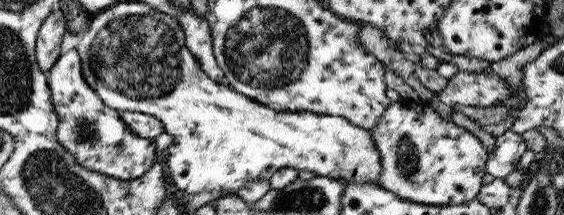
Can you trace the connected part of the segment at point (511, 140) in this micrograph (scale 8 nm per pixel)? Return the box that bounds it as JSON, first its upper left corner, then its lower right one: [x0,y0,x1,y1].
[486,129,527,179]

